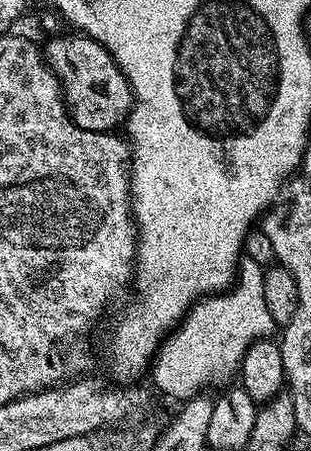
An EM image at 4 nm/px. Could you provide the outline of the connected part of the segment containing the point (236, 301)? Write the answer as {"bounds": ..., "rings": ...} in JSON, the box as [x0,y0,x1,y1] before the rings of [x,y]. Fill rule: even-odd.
{"bounds":[152,257,276,401],"rings":[[[247,257],[243,258],[241,262],[239,262],[238,274],[232,286],[217,295],[208,295],[199,298],[198,302],[182,316],[182,321],[178,324],[176,330],[173,333],[167,334],[166,338],[162,340],[162,345],[159,347],[157,355],[155,355],[152,360],[152,375],[154,371],[154,383],[164,394],[171,395],[172,398],[178,399],[177,401],[185,401],[196,395],[203,394],[207,389],[210,389],[206,387],[212,386],[213,383],[222,383],[225,379],[230,378],[233,380],[235,376],[237,376],[238,368],[242,365],[244,353],[248,353],[250,346],[258,339],[271,338],[271,336],[275,334],[275,331],[276,324],[272,321],[272,313],[268,313],[268,304],[264,301],[264,267]]]}

